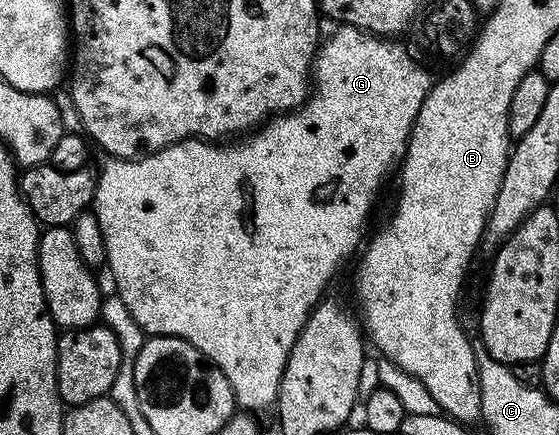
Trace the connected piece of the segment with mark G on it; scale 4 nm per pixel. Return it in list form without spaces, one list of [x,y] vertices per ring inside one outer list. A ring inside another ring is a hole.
[[[340,25],[339,31],[331,39],[324,41],[317,51],[313,63],[313,102],[311,118],[319,125],[321,133],[327,137],[327,146],[303,122],[303,110],[292,109],[284,118],[272,117],[264,121],[254,131],[248,142],[240,146],[215,146],[214,141],[201,138],[185,138],[182,142],[173,142],[169,146],[160,146],[154,152],[144,153],[133,158],[111,158],[103,166],[103,172],[97,176],[93,213],[100,222],[104,234],[106,269],[111,269],[111,278],[115,281],[114,293],[128,308],[128,315],[148,335],[168,334],[174,338],[184,338],[190,346],[196,346],[203,357],[213,366],[217,366],[229,380],[235,393],[235,401],[244,411],[263,410],[279,397],[279,385],[285,364],[291,355],[297,336],[303,331],[307,317],[319,305],[324,297],[323,289],[327,281],[335,274],[339,266],[339,230],[337,226],[363,226],[371,214],[371,205],[375,202],[375,193],[379,185],[387,178],[391,169],[400,165],[407,153],[407,144],[415,118],[423,107],[427,93],[433,85],[433,75],[424,73],[423,67],[411,58],[406,45],[398,46],[395,40],[388,40],[378,34],[370,34],[355,26]],[[333,198],[333,214],[327,215]]]

